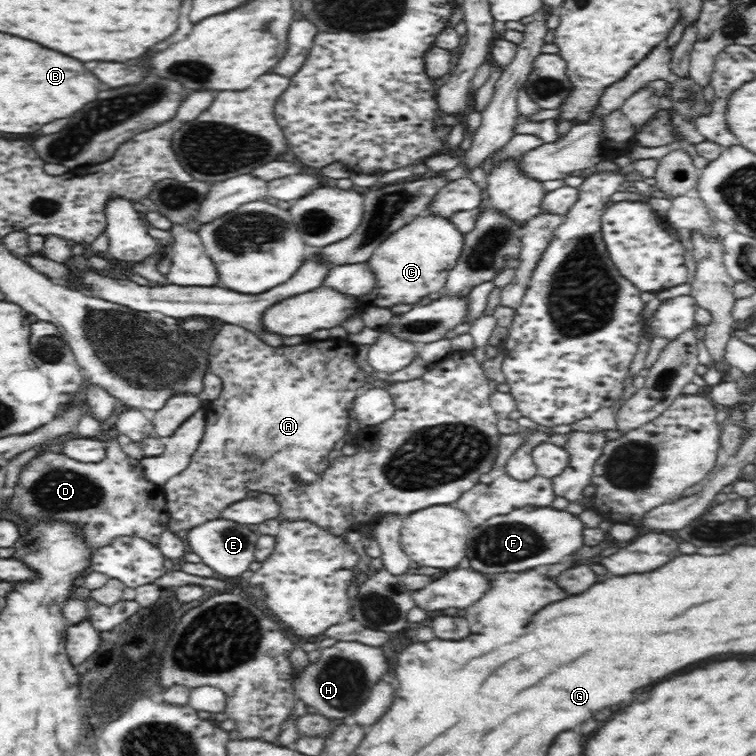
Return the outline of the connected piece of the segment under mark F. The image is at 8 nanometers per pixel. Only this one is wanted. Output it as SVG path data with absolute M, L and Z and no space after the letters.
M522 506L508 514L492 516L492 518L486 519L482 526L474 527L474 530L469 532L466 556L470 560L470 566L482 574L522 572L522 570L526 571L536 568L536 566L542 566L542 564L544 566L556 564L564 556L571 558L574 552L580 550L580 546L582 546L582 532L584 532L584 524L580 522L578 515L564 510L556 510L550 506Z

